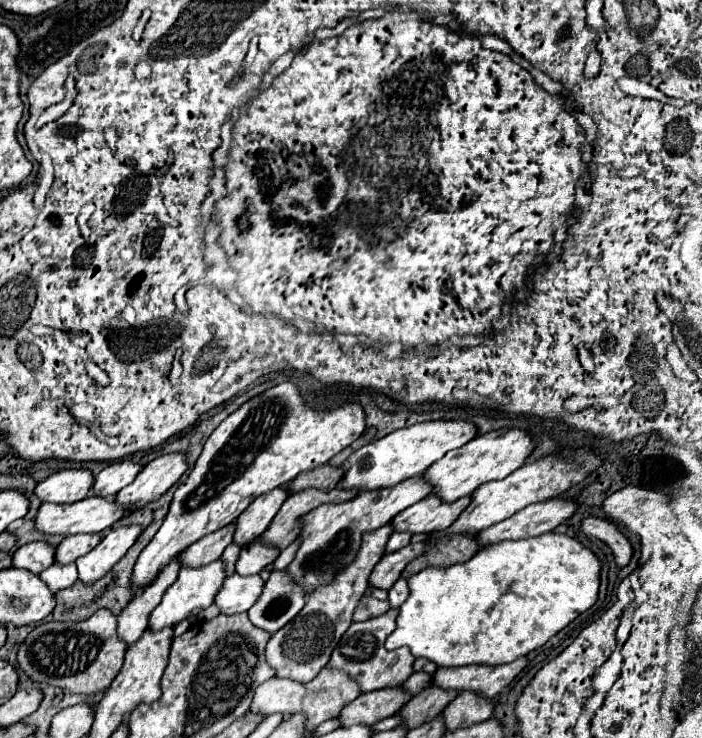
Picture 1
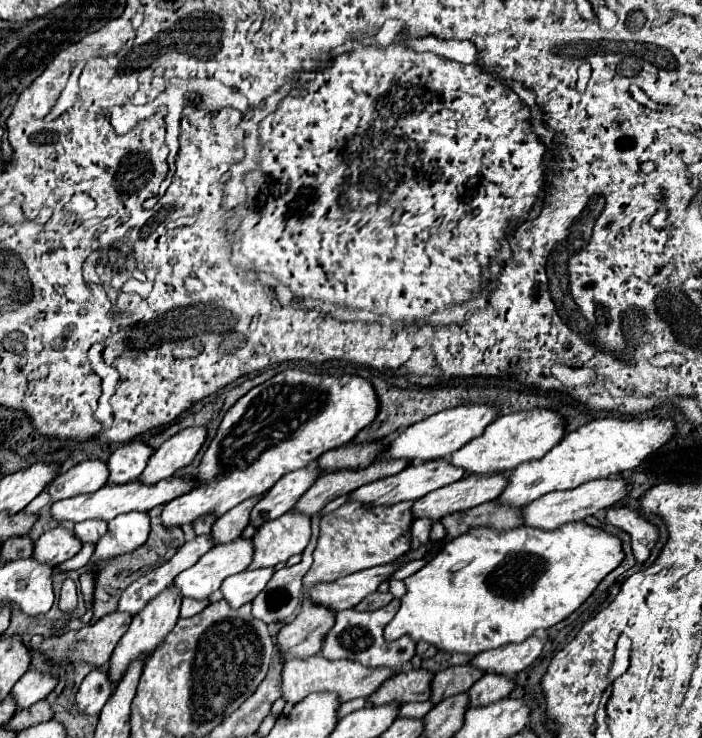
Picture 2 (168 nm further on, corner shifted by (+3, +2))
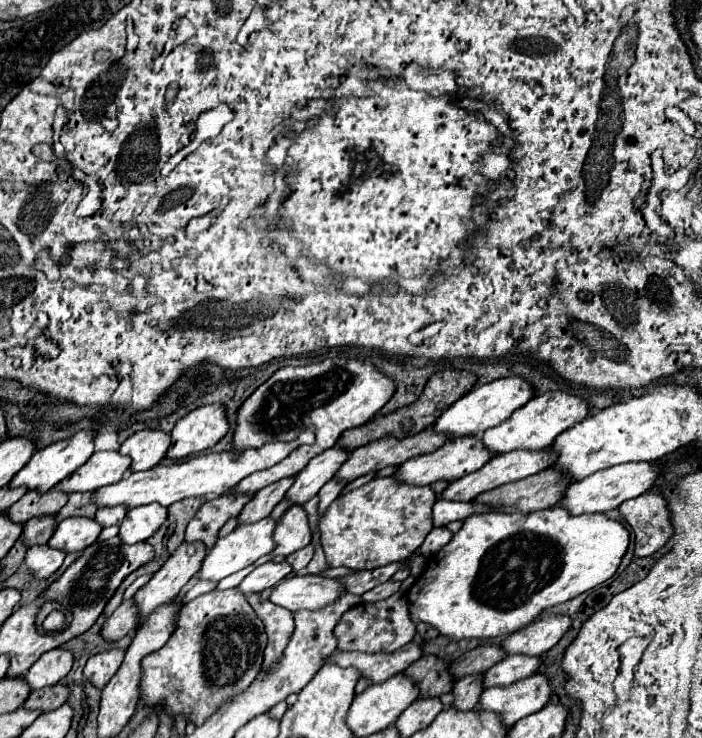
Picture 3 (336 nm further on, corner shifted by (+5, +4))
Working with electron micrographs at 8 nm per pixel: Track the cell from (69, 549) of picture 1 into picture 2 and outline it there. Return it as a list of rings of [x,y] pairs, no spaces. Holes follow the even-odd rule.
[[[88,520],[88,522],[80,522],[80,524],[74,526],[74,536],[76,536],[82,544],[94,544],[94,542],[98,542],[104,534],[106,534],[106,522]]]

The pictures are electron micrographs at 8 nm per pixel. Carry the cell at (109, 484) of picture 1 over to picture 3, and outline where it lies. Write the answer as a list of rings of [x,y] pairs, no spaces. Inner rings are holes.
[[[144,428],[136,434],[132,434],[122,446],[120,454],[132,458],[132,470],[146,470],[160,464],[160,460],[166,456],[170,448],[170,434],[162,432],[160,428]]]

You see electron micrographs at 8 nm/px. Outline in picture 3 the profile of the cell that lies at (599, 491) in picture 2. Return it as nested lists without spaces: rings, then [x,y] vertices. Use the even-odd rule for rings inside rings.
[[[644,462],[644,464],[618,464],[616,468],[606,468],[604,472],[594,472],[588,476],[588,480],[580,480],[580,484],[570,484],[562,506],[572,514],[588,514],[588,512],[608,512],[618,508],[624,500],[636,498],[650,490],[660,476],[662,466],[656,462]]]

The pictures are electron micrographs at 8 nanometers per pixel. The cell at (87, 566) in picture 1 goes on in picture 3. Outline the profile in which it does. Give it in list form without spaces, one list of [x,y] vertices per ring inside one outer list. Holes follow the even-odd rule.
[[[160,504],[130,508],[126,518],[120,524],[120,538],[126,544],[144,542],[160,528],[160,524],[166,520],[166,516],[168,516],[168,510]]]

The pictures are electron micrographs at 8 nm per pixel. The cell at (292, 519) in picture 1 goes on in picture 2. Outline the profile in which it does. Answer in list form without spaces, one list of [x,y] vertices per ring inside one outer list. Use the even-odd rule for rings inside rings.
[[[384,460],[384,462],[374,462],[362,470],[338,470],[338,472],[322,474],[310,486],[310,490],[306,490],[306,494],[302,494],[302,498],[298,498],[298,502],[294,504],[292,510],[302,510],[304,514],[310,514],[310,518],[312,518],[330,500],[350,494],[352,490],[356,490],[364,484],[398,474],[406,466],[408,466],[408,462],[402,462],[402,460]]]

